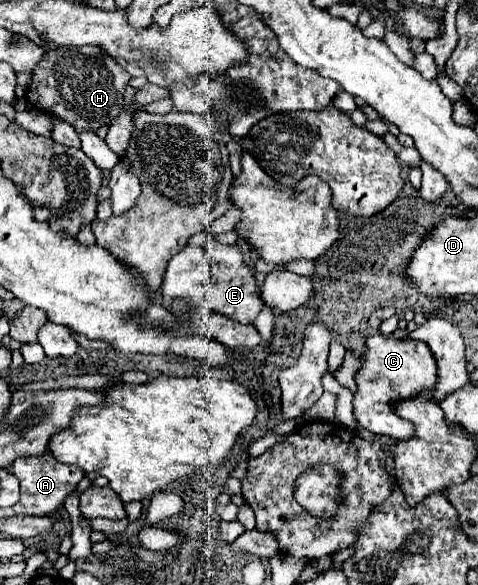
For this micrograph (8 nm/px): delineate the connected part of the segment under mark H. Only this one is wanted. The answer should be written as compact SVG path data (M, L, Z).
M99 46L53 48L41 58L39 66L35 66L25 100L31 110L47 112L71 124L77 132L97 132L101 126L109 126L111 120L121 114L125 104L123 94L129 80L131 76L117 64L117 60Z

